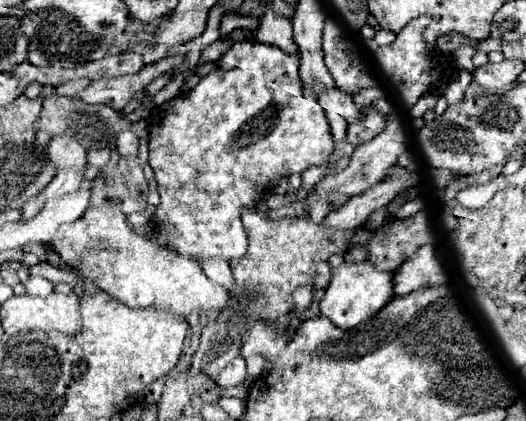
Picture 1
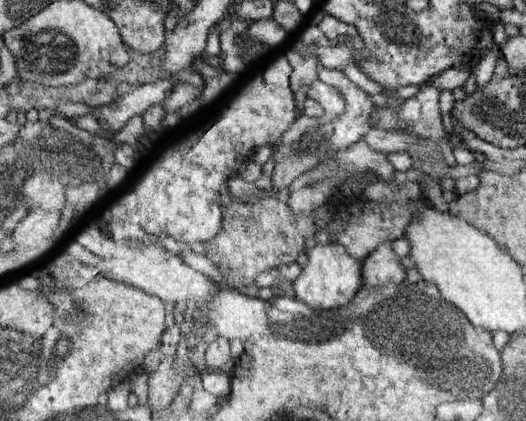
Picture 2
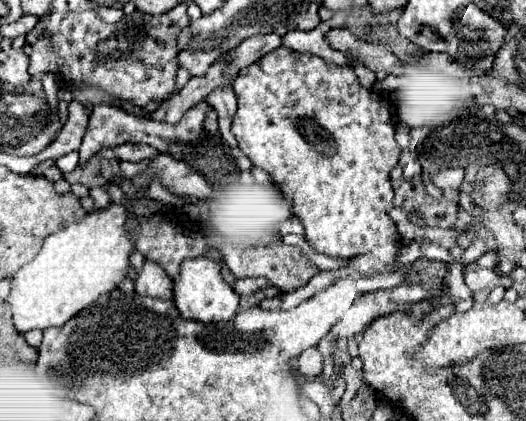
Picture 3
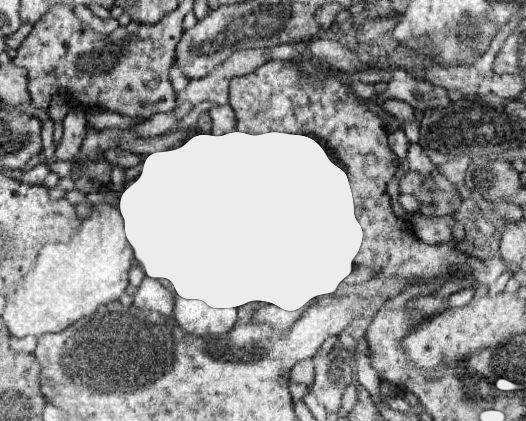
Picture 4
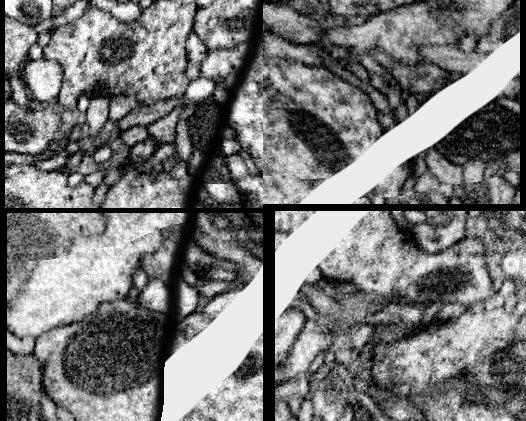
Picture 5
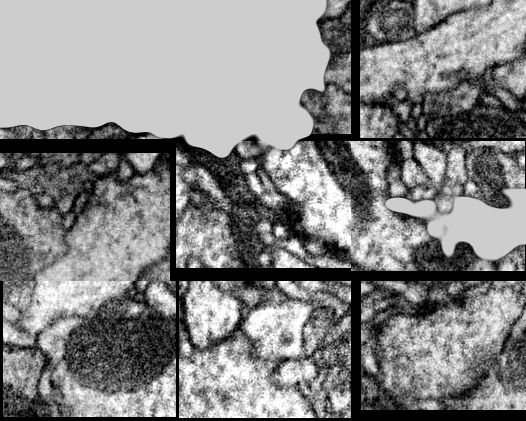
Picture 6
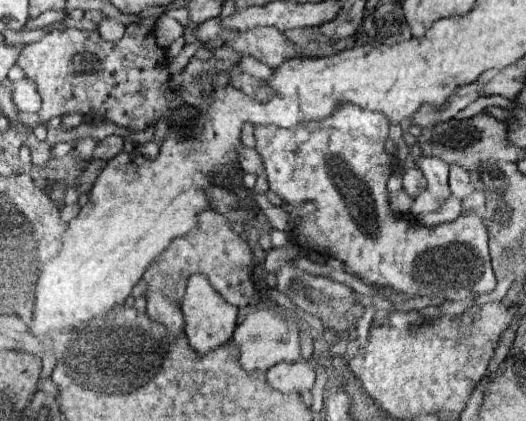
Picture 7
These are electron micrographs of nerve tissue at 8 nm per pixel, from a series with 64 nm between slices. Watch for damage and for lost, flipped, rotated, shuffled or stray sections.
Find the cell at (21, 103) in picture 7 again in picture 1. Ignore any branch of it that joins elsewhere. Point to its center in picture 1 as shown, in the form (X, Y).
(493, 76)

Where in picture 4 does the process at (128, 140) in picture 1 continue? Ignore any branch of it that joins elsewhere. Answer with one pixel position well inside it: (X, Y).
(418, 161)

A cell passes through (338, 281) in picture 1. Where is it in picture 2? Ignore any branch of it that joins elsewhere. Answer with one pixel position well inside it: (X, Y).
(330, 280)

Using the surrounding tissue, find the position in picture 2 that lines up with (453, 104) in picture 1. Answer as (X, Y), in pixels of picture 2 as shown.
(484, 75)

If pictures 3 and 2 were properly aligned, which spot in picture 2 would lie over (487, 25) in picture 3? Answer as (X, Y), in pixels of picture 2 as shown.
(28, 29)

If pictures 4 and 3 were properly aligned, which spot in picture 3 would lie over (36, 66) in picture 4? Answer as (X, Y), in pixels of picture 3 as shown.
(40, 55)

